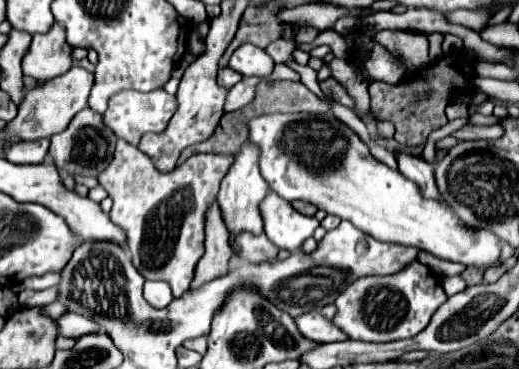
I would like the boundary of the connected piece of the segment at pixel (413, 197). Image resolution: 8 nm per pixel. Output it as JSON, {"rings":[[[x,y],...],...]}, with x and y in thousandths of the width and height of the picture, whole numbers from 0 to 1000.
{"rings":[[[526,306],[503,312],[476,333],[480,371],[487,393],[499,398],[499,453],[503,474],[514,491],[518,512],[530,518],[549,545],[595,545],[607,561],[630,572],[634,583],[649,583],[657,593],[676,599],[688,621],[711,631],[715,642],[746,659],[792,664],[811,680],[827,680],[846,702],[881,707],[900,724],[958,724],[965,686],[965,648],[954,642],[938,621],[908,621],[900,615],[861,556],[830,539],[815,539],[807,507],[780,485],[769,463],[750,458],[715,425],[707,393],[676,355],[665,333],[657,333],[642,306],[630,312],[595,312],[595,306]]]}

